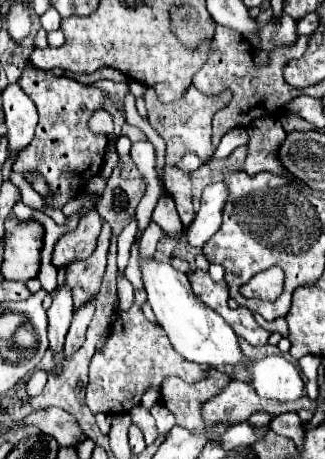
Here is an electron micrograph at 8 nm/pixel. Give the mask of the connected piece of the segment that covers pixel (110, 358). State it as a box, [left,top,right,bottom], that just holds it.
[85,291,209,414]

